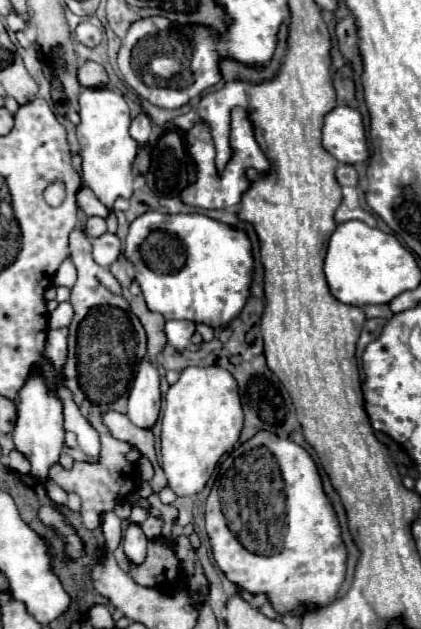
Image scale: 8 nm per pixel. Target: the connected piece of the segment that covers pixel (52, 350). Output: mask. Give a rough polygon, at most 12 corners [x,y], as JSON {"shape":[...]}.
{"shape":[[61,329],[47,331],[47,357],[59,371],[67,357]]}

